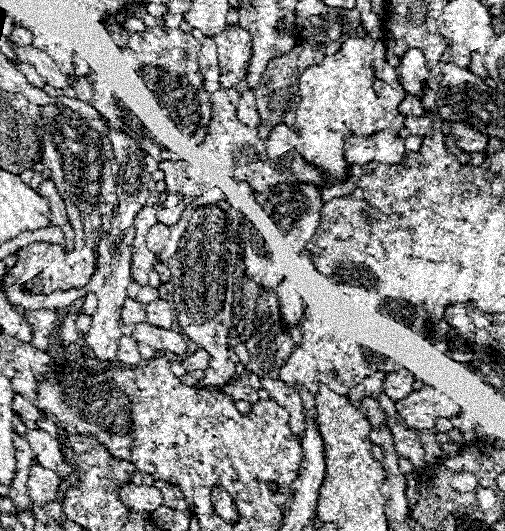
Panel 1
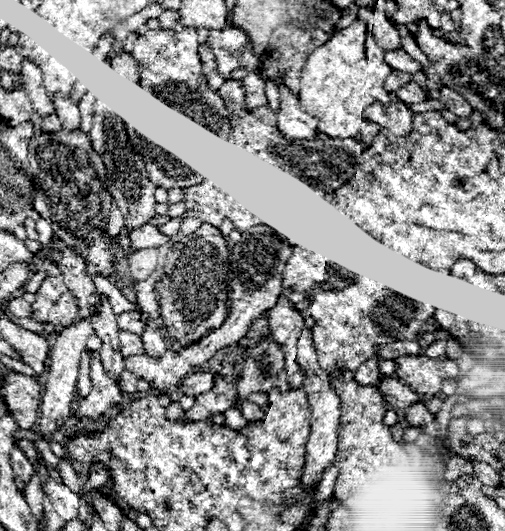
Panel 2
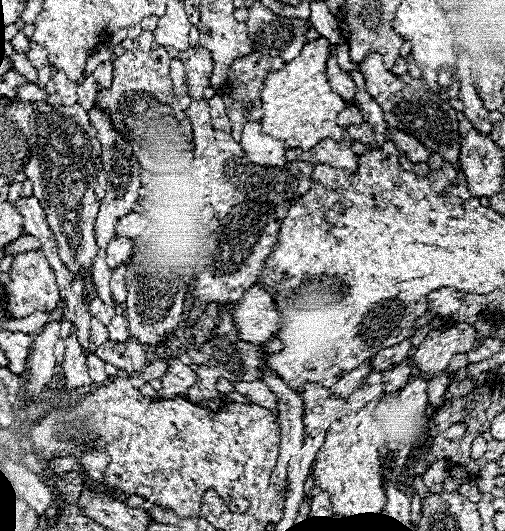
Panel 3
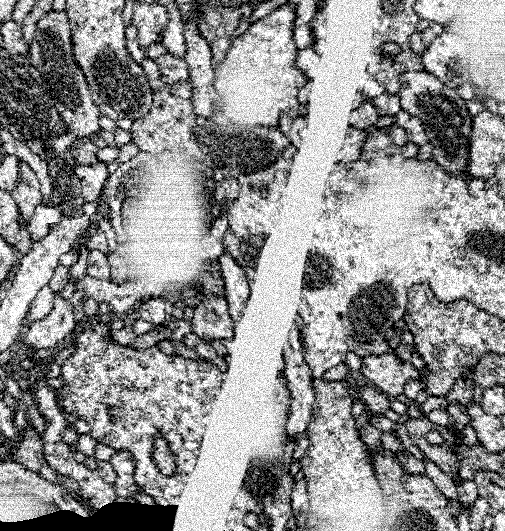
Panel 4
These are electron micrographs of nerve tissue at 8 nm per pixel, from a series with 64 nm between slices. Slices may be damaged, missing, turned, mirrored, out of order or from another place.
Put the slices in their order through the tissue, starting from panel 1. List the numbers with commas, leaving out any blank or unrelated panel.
1, 3, 2, 4

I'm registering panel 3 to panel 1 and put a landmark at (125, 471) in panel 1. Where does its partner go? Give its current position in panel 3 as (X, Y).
(105, 494)

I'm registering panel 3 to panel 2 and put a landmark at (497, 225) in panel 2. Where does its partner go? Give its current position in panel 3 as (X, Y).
(471, 255)

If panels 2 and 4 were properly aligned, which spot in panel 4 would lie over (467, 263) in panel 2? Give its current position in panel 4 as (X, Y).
(421, 292)

